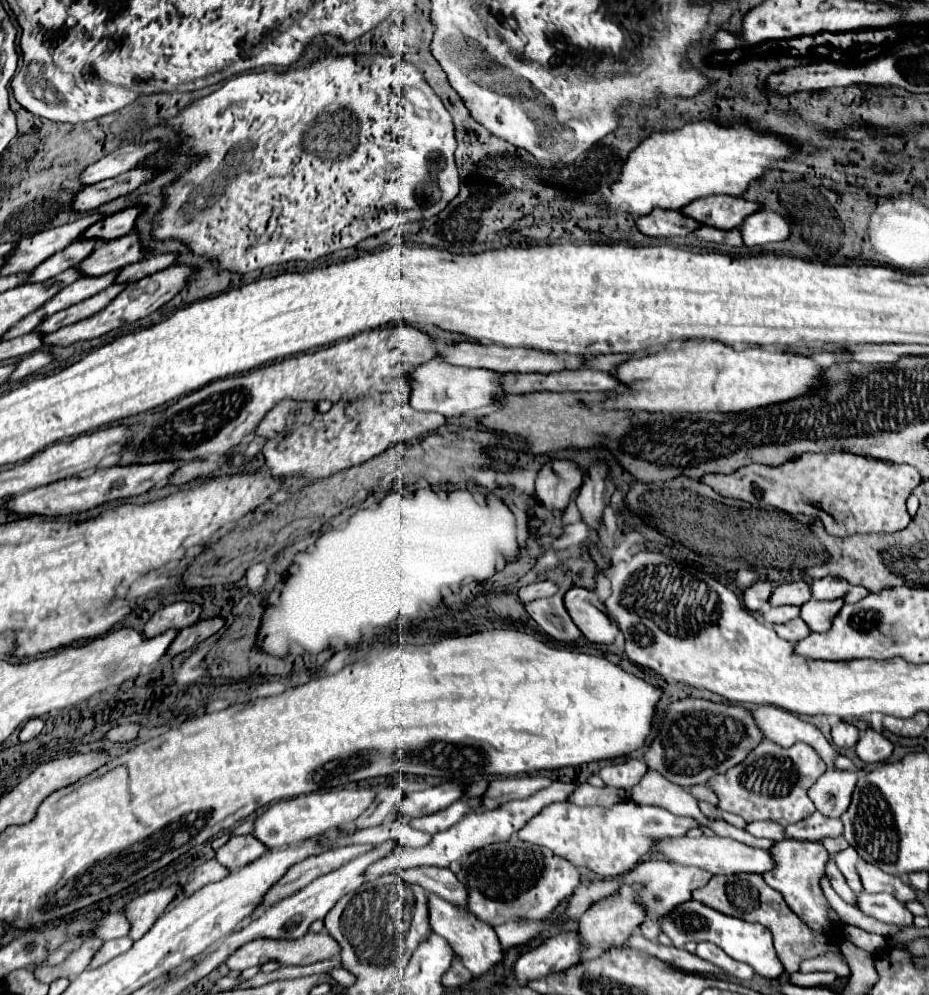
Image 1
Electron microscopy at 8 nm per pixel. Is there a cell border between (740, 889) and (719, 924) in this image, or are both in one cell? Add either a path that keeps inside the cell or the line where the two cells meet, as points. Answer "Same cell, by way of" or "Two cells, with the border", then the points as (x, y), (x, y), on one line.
Two cells, with the border (692, 898), (717, 911), (723, 912), (725, 915), (743, 919), (744, 922), (758, 923), (767, 927), (772, 933), (773, 941)

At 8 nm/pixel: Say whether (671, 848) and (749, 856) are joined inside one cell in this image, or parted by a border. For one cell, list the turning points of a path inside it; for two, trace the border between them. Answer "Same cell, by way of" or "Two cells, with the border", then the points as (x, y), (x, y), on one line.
Same cell, by way of (711, 845)

